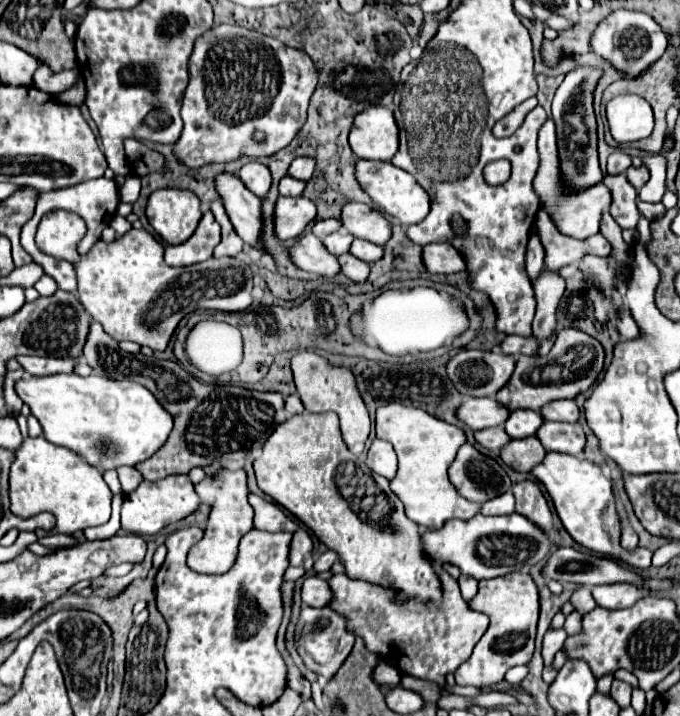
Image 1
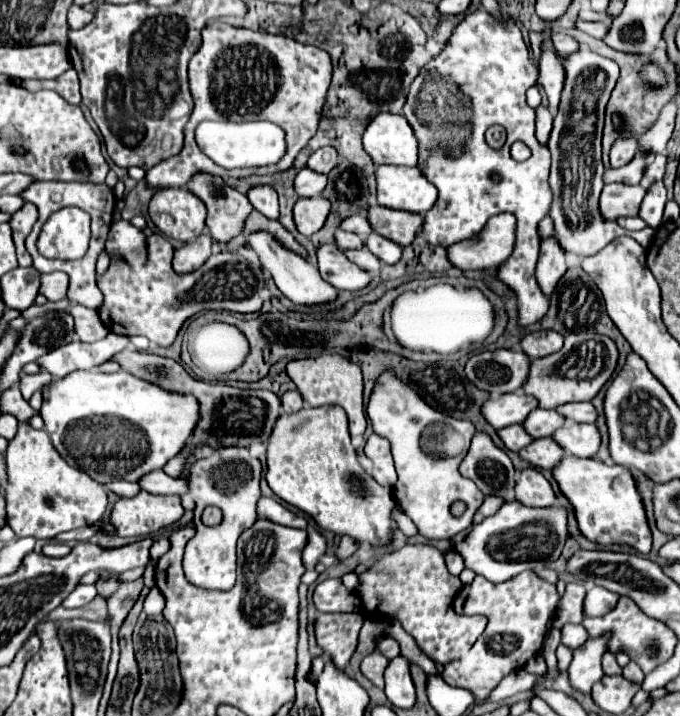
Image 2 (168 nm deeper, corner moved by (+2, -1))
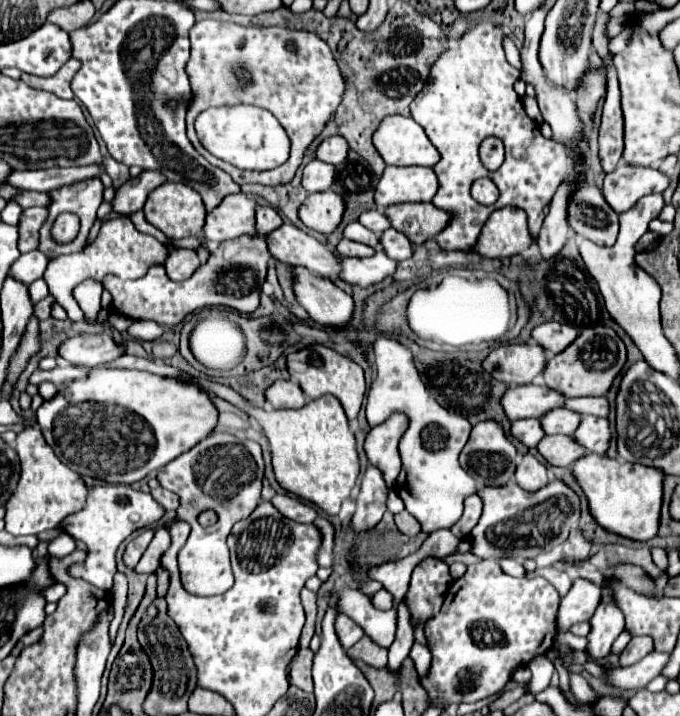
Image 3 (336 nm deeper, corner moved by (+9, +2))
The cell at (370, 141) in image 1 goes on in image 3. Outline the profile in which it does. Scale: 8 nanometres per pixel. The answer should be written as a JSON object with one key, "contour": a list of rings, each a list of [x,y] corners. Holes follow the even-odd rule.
{"contour":[[[386,117],[374,133],[374,145],[386,165],[434,167],[440,159],[438,149],[412,117]]]}

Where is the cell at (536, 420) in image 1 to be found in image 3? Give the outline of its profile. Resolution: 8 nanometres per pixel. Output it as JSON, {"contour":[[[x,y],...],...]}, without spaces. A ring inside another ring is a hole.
{"contour":[[[554,409],[554,411],[548,411],[548,415],[544,415],[540,423],[546,435],[556,435],[556,433],[572,435],[578,429],[580,415],[570,409]]]}

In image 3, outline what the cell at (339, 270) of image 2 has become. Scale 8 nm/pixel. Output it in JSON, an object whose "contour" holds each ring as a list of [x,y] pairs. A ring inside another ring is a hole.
{"contour":[[[378,249],[372,257],[340,257],[342,273],[340,279],[350,285],[368,287],[380,283],[386,277],[392,277],[398,263],[386,255],[386,251]]]}

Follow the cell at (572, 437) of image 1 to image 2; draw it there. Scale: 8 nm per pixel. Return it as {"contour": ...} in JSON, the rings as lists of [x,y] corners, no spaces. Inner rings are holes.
{"contour":[[[565,424],[557,434],[551,436],[563,450],[565,454],[573,454],[577,458],[591,458],[595,456],[599,448],[599,432],[593,424]]]}

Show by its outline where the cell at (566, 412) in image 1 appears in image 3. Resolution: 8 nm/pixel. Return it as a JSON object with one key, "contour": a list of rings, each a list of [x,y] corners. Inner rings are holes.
{"contour":[[[574,397],[574,399],[566,399],[566,407],[580,415],[608,417],[610,413],[610,403],[606,397]]]}

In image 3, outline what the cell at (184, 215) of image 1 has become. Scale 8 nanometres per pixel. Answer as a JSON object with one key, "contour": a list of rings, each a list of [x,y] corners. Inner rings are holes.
{"contour":[[[166,181],[148,195],[148,201],[144,205],[144,215],[146,215],[146,221],[152,223],[154,227],[158,227],[166,237],[184,239],[184,237],[194,237],[202,231],[206,207],[202,203],[202,197],[192,187],[188,187],[184,183]]]}

